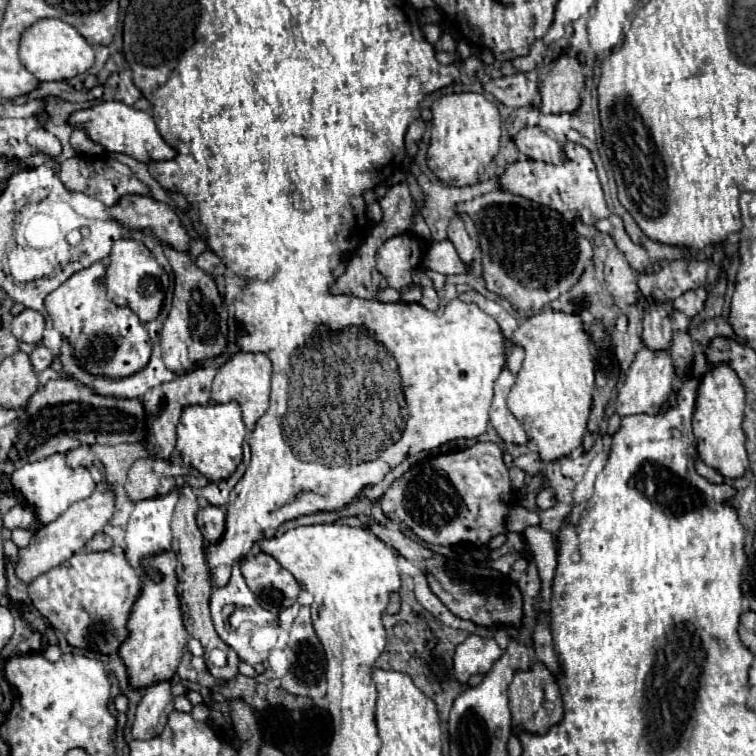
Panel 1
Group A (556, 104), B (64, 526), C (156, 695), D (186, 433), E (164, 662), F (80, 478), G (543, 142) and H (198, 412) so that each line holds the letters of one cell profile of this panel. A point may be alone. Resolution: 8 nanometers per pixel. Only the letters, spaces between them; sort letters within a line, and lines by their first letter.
A
B
C
D H
E
F
G

